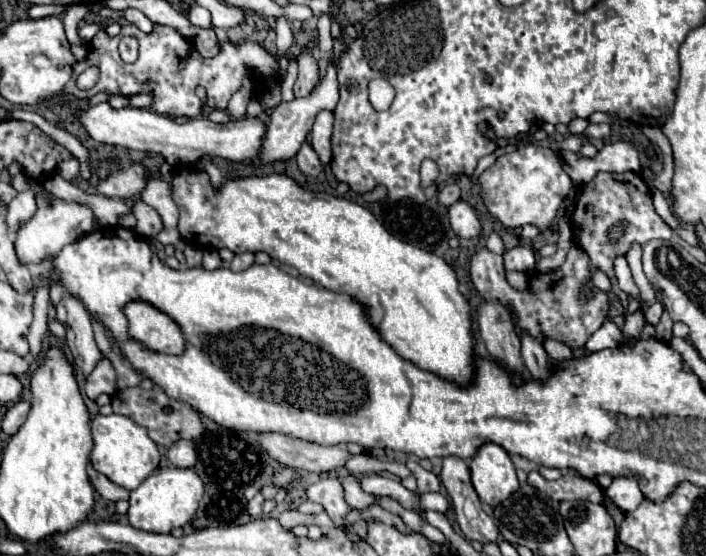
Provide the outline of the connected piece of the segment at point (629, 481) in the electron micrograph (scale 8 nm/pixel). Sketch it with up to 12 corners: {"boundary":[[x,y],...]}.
{"boundary":[[614,476],[606,494],[622,512],[644,500],[634,476]]}

